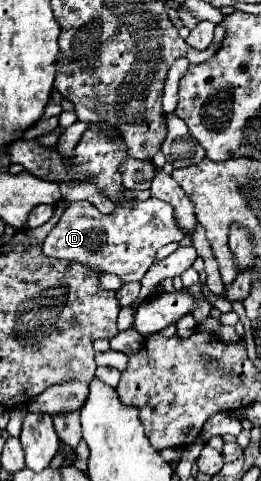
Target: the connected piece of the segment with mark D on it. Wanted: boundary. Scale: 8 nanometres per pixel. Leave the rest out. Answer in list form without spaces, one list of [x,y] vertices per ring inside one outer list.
[[[158,198],[130,200],[110,214],[102,214],[90,202],[68,202],[58,224],[46,236],[42,250],[46,256],[74,260],[100,274],[116,274],[122,284],[130,284],[144,278],[162,246],[180,242],[184,236],[186,234],[174,216],[174,208]]]

